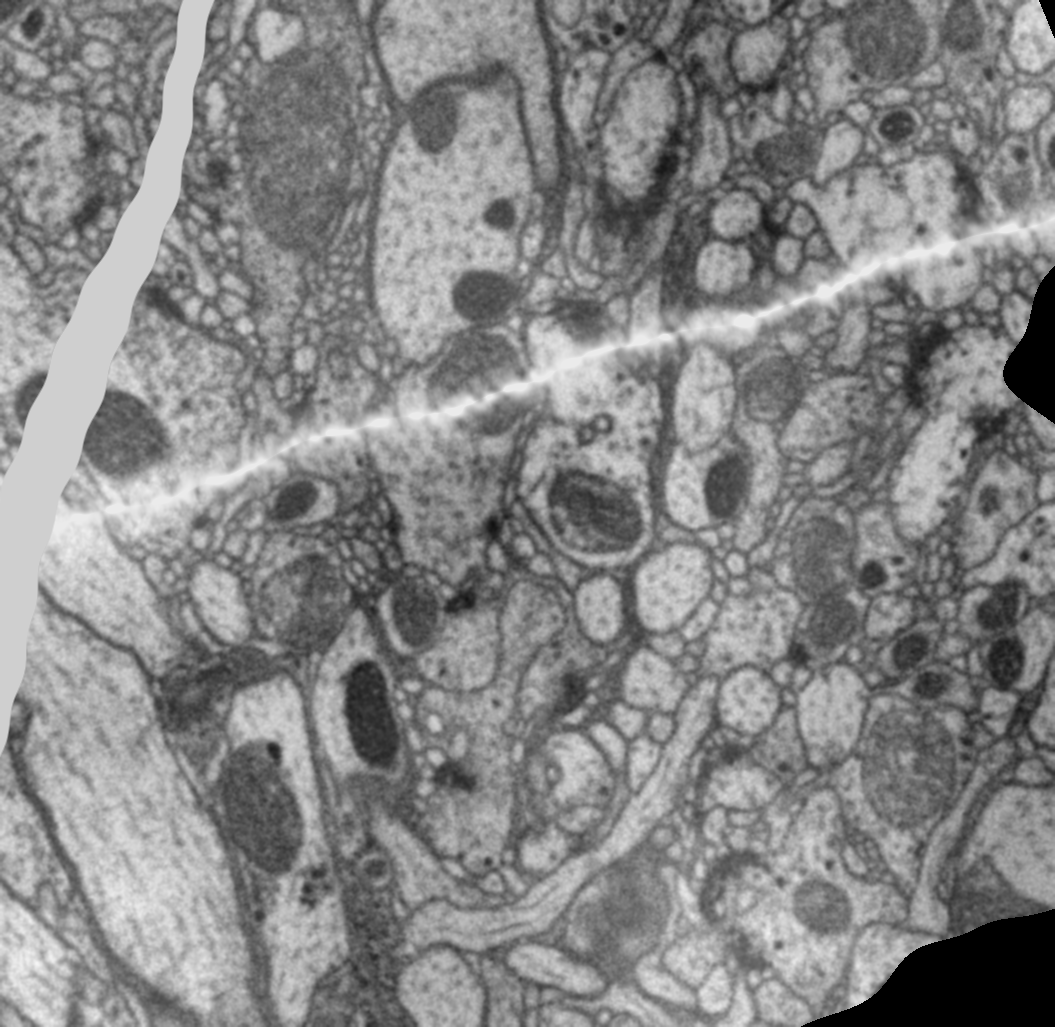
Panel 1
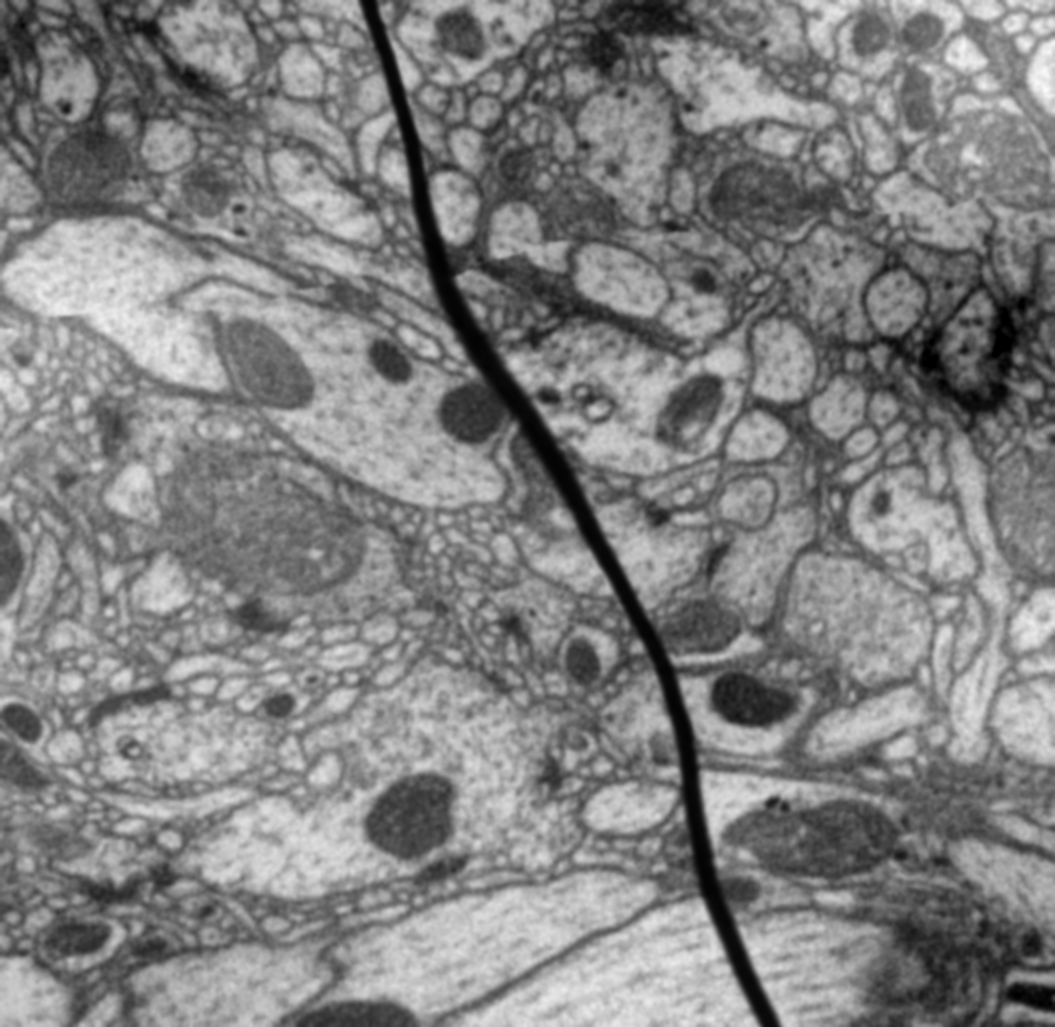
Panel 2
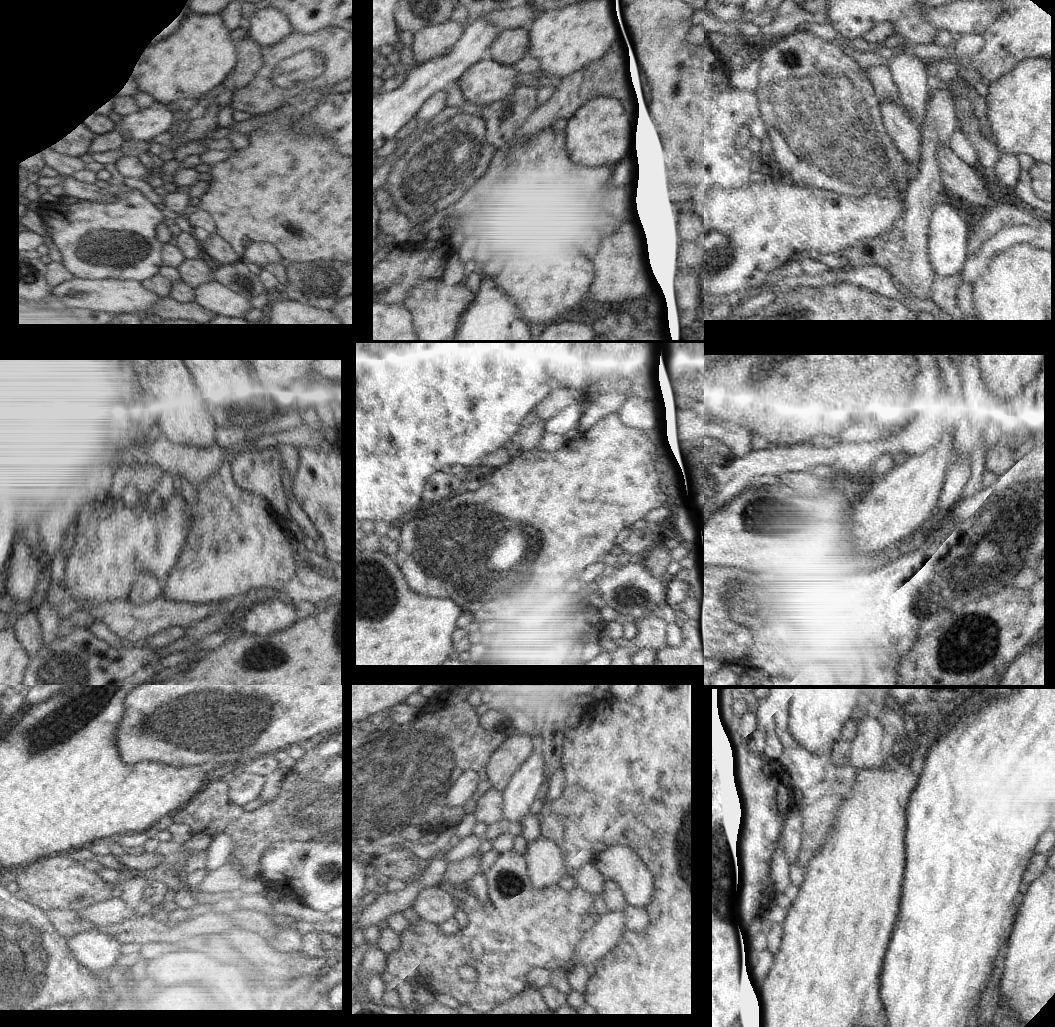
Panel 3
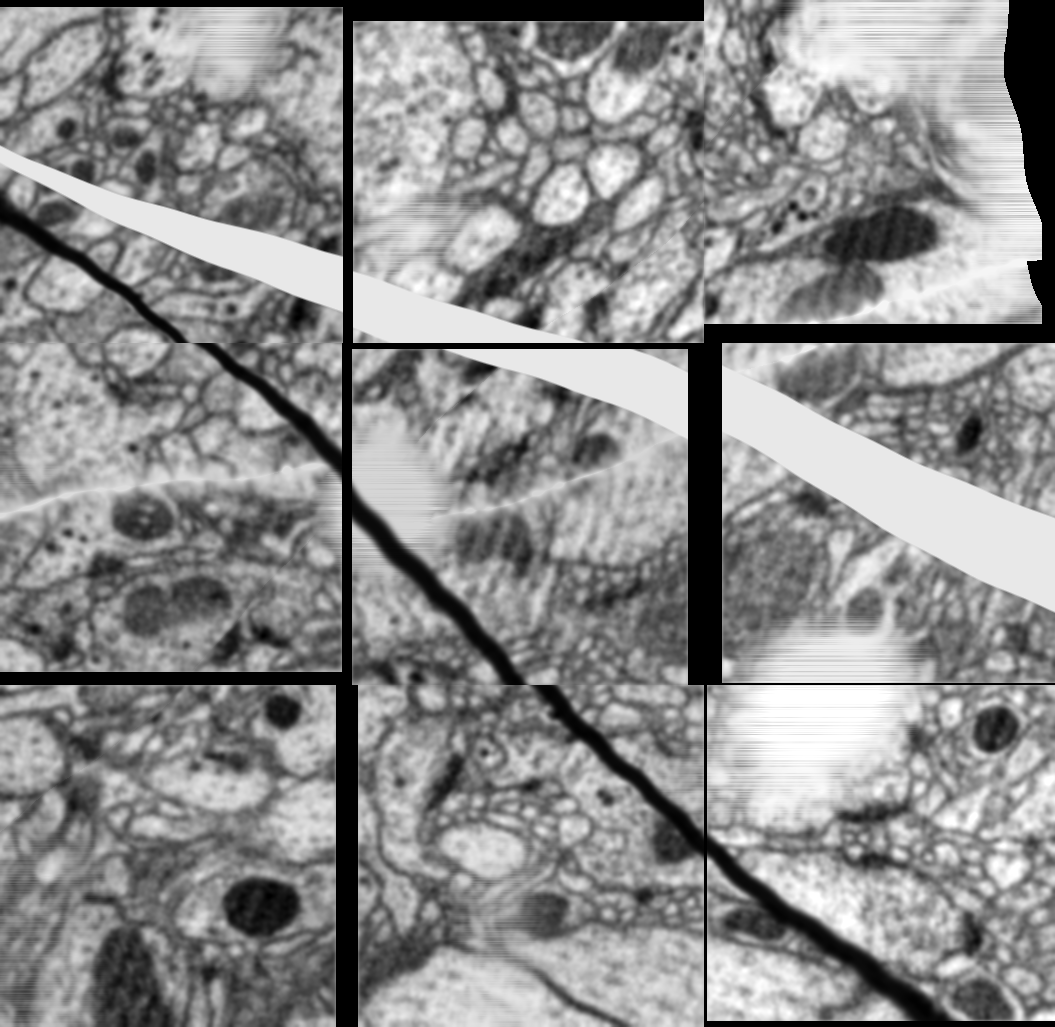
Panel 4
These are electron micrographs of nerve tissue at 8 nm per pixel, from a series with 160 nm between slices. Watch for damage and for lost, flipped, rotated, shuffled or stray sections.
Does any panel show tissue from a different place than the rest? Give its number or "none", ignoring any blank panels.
none

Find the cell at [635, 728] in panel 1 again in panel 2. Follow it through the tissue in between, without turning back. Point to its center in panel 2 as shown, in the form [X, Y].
[857, 445]

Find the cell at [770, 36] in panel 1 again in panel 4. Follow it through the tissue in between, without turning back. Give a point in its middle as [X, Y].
[735, 49]

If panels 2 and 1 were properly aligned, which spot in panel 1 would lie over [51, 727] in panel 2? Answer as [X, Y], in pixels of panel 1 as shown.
[37, 51]

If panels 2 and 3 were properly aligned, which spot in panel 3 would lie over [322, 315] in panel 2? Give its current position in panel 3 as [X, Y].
[209, 679]

